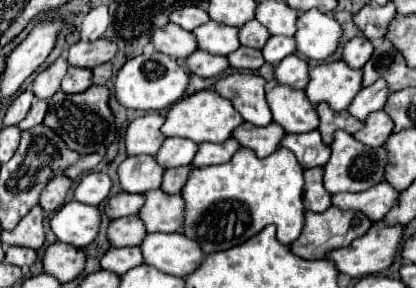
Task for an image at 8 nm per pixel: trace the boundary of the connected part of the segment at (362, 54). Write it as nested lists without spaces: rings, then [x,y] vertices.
[[[358,35],[354,39],[350,39],[346,45],[344,45],[344,51],[342,51],[342,61],[346,65],[350,65],[352,69],[362,69],[364,63],[368,61],[368,57],[372,55],[372,43],[364,37],[364,35]]]

